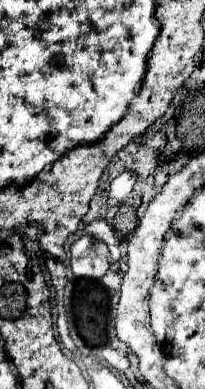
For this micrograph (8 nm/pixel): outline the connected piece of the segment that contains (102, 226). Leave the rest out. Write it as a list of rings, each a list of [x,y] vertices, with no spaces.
[[[98,219],[98,221],[92,221],[92,223],[88,223],[86,227],[84,227],[84,233],[88,233],[88,235],[92,235],[92,237],[96,237],[96,239],[100,239],[100,241],[104,241],[108,247],[110,247],[110,261],[114,263],[114,261],[118,261],[120,257],[122,257],[122,251],[120,251],[120,247],[118,247],[118,237],[116,237],[116,231],[114,231],[114,227],[108,223],[108,221],[104,221],[104,219]]]

